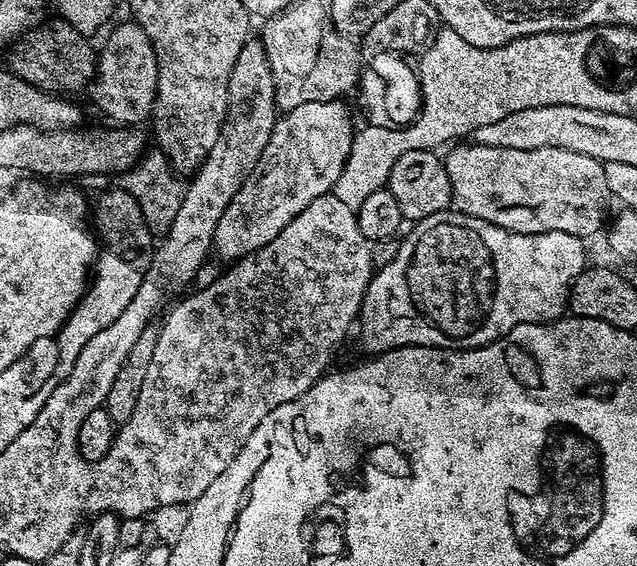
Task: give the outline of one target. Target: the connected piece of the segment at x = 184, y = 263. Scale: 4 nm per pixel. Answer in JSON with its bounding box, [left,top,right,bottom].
[40,40,275,438]

